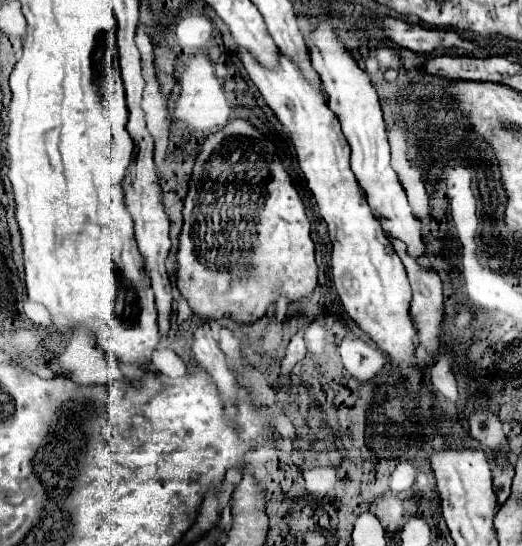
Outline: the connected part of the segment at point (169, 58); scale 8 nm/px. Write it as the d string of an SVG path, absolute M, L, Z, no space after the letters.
M167 46L155 48L155 68L157 72L165 72L173 76L173 64L175 64L175 52L171 52Z

